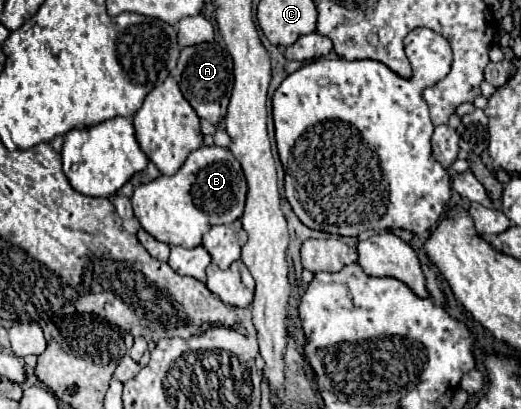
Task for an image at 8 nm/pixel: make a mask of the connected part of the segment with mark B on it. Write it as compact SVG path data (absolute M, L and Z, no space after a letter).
M198 147L174 175L160 175L158 179L138 185L132 193L134 215L142 227L162 243L194 249L208 233L210 215L216 223L234 223L244 211L246 179L236 157L224 147Z

